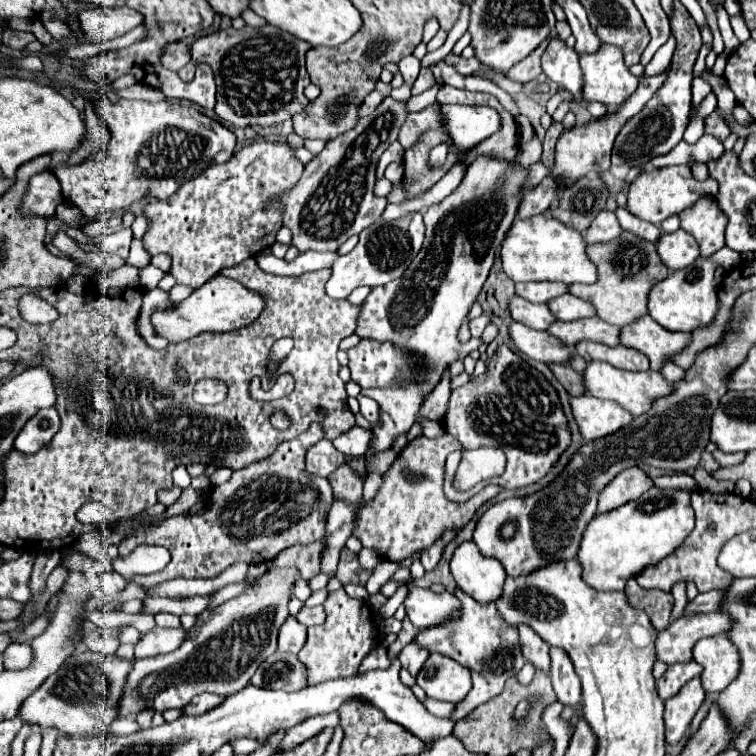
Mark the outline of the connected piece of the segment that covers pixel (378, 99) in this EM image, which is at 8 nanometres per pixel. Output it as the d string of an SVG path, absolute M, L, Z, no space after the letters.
M372 91L372 93L364 99L364 105L360 105L360 117L370 115L370 113L372 113L380 103L382 103L382 99L384 99L384 95L382 95L382 93Z

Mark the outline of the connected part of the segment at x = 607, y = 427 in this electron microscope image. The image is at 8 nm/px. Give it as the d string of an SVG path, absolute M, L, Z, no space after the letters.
M588 393L580 397L570 397L570 407L586 441L606 437L608 433L614 433L632 421L632 415L624 411L620 405L596 399Z

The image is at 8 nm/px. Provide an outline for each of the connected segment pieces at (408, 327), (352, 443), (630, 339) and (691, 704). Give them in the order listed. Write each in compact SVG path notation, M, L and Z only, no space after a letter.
M476 157L468 167L460 185L438 205L424 213L424 245L412 259L402 277L388 285L374 287L360 307L360 321L356 321L356 335L378 341L394 341L424 357L424 369L404 389L362 389L362 395L380 403L382 425L374 427L376 449L388 449L396 435L408 431L416 417L422 399L438 385L442 371L458 357L466 357L484 342L471 338L460 345L456 333L476 301L488 271L494 263L496 247L500 247L508 227L516 219L520 201L524 197L524 183L528 169L518 161L500 161L498 157Z
M354 425L352 429L348 429L348 433L342 433L340 437L334 439L334 447L346 455L346 461L352 461L354 457L358 457L366 451L368 431Z
M648 313L640 317L640 321L632 321L632 325L624 325L620 329L620 343L644 353L650 359L650 369L654 371L664 365L662 359L666 355L678 353L688 341L688 333L668 333L668 329L660 329Z
M694 677L672 699L664 703L666 705L664 723L666 723L666 743L668 745L678 745L684 739L704 697L706 697L706 691L700 685L700 677Z

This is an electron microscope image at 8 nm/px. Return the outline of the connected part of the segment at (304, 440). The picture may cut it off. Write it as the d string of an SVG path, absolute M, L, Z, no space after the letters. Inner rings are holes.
M312 423L300 437L280 443L272 457L238 469L232 473L230 481L212 487L202 515L178 515L160 525L144 525L128 533L118 547L120 555L126 555L126 543L128 553L140 543L150 543L166 547L172 555L170 563L162 571L152 575L134 575L132 581L142 587L154 587L176 577L208 579L220 575L236 561L250 565L266 563L290 545L306 545L322 539L326 515L332 507L332 487L324 477L314 477L304 467L306 451L320 439L324 439L324 429L322 425ZM302 489L306 489L306 499L298 495ZM316 491L320 491L320 499L316 499Z

